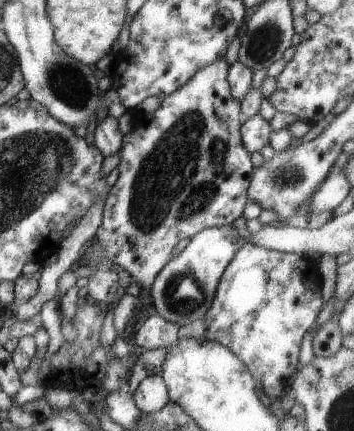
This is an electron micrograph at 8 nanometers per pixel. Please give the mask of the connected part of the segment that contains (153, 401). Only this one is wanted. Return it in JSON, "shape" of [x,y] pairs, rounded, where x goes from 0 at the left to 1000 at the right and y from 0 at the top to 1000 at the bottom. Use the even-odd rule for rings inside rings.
{"shape":[[[427,870],[407,877],[376,916],[387,947],[410,961],[449,956],[477,928],[477,907],[460,875]]]}

